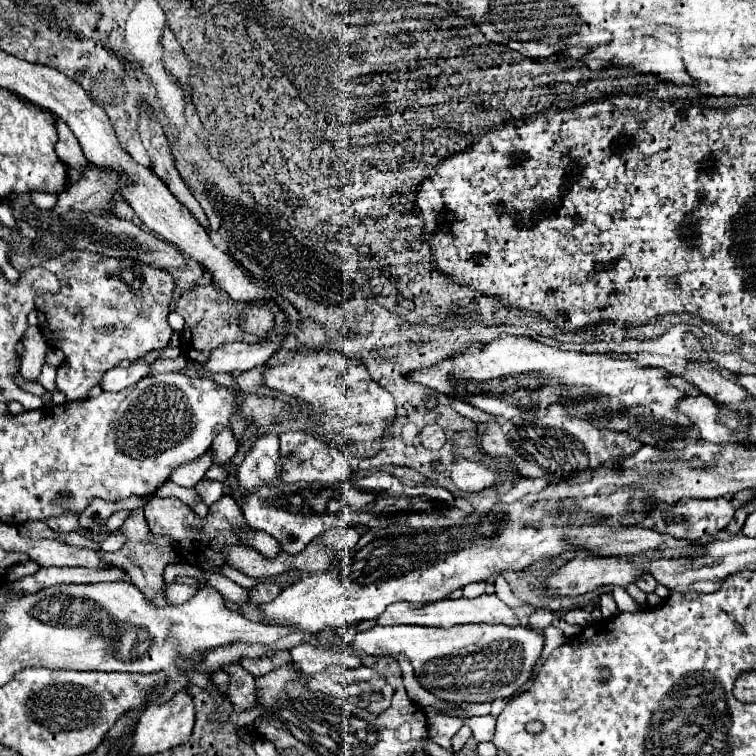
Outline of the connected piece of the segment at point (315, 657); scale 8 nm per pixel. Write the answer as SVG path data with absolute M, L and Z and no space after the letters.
M300 644L300 646L292 648L290 654L292 654L294 664L298 664L298 668L310 676L316 672L322 672L334 664L342 664L348 668L358 668L362 664L360 658L356 658L354 654L350 654L346 650L328 652L328 648L322 648L322 646L316 648L316 644Z

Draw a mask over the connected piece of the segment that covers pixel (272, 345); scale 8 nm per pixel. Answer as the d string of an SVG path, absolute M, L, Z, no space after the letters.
M276 338L264 340L260 344L228 343L219 346L212 352L212 356L202 364L204 372L228 372L228 374L240 374L246 370L252 370L256 366L264 366L268 358L282 348L286 338L280 338L280 344L276 344Z

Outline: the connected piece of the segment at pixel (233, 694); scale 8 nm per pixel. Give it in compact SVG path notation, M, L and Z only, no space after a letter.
M232 664L232 668L226 668L226 672L232 676L232 682L228 686L228 698L234 706L240 710L250 710L256 706L256 684L254 676L248 676L242 666Z

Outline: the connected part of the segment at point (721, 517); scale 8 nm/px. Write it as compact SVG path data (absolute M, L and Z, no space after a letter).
M690 498L682 500L680 504L674 504L674 508L656 508L656 512L652 512L656 532L670 534L674 538L688 542L698 542L702 538L716 536L720 530L724 530L724 526L732 520L732 516L734 516L734 506L726 498L714 498L714 500Z

